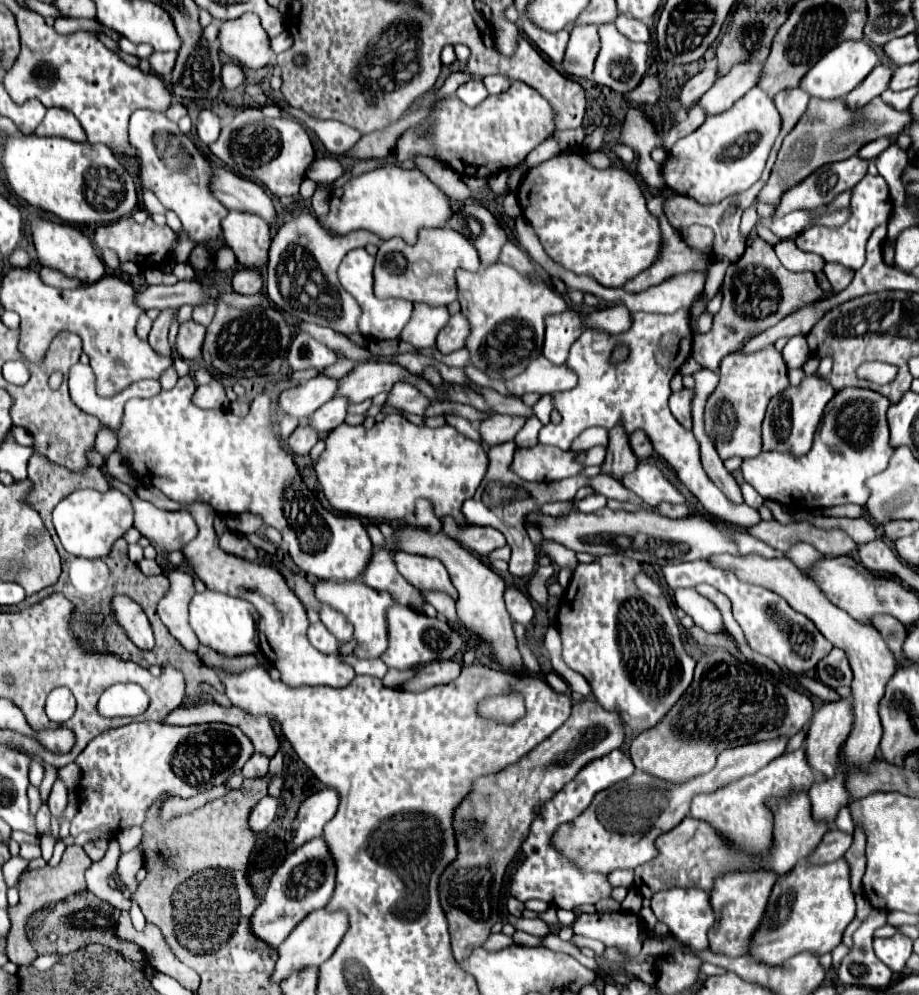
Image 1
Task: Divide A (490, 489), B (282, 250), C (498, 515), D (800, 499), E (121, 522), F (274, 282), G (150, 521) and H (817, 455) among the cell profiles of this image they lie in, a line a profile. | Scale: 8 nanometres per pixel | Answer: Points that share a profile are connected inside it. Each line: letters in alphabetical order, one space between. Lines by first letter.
A C
B F
D H
E
G

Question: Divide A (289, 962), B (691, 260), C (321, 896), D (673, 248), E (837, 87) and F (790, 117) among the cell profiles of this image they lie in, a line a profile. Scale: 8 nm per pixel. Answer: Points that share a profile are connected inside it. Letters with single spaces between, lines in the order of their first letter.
A
B D
C
E
F

